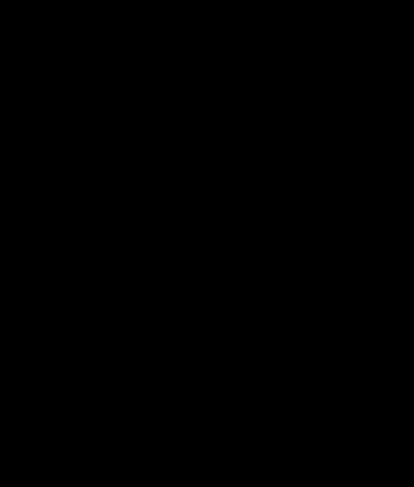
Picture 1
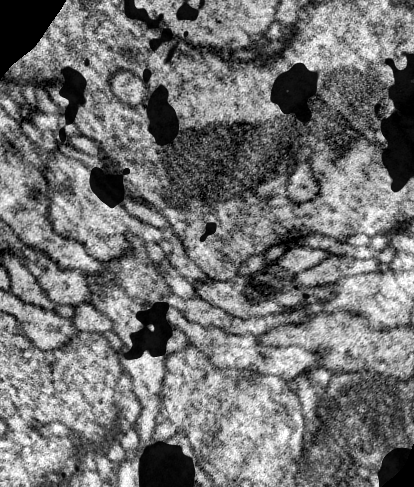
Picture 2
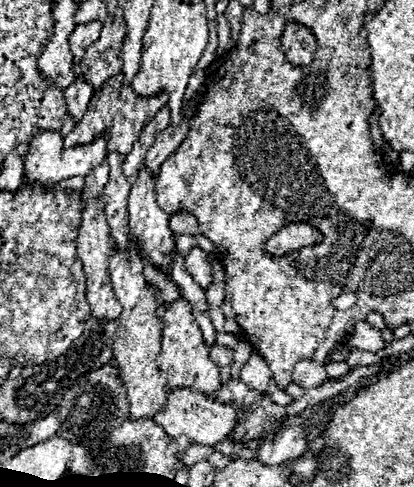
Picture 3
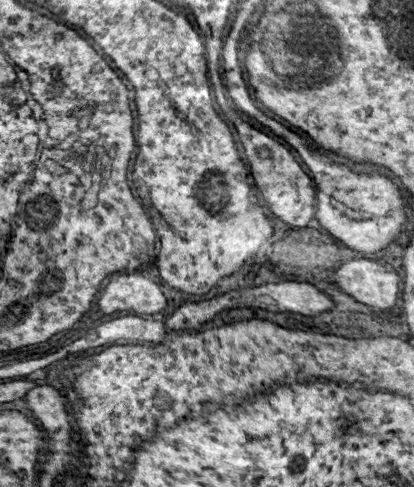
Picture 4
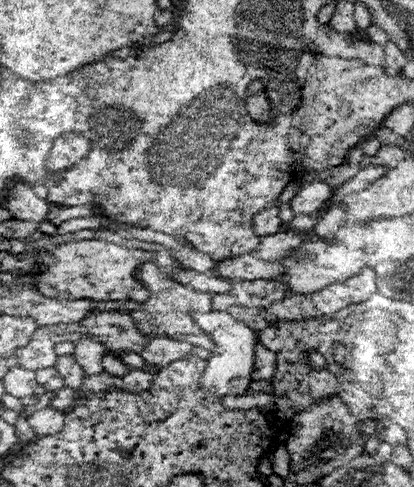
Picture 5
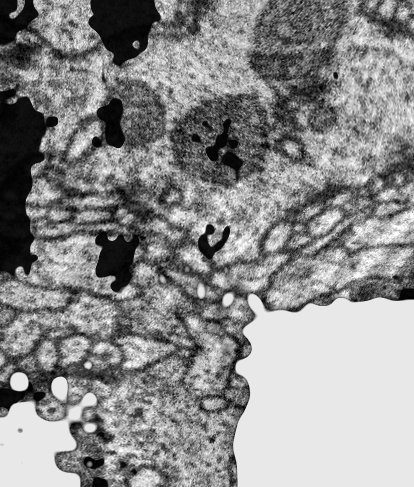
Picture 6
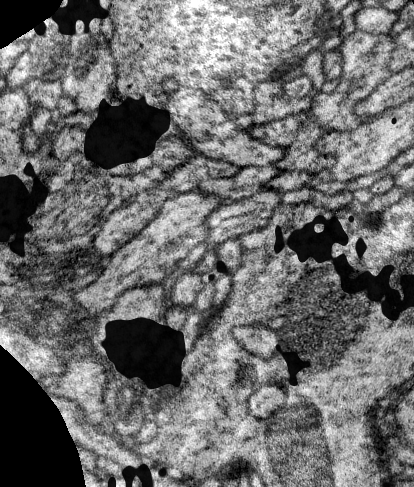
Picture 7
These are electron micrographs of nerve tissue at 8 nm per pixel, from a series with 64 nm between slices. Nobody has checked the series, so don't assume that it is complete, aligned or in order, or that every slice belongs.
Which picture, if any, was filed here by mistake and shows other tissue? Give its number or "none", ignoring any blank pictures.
4

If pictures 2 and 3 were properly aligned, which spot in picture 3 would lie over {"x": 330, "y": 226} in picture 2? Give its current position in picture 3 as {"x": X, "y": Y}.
{"x": 240, "y": 282}

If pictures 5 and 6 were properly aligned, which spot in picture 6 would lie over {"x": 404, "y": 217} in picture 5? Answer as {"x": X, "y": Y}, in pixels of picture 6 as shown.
{"x": 405, "y": 245}

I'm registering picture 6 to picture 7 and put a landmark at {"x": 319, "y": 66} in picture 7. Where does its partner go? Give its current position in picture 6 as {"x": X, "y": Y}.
{"x": 66, "y": 356}

